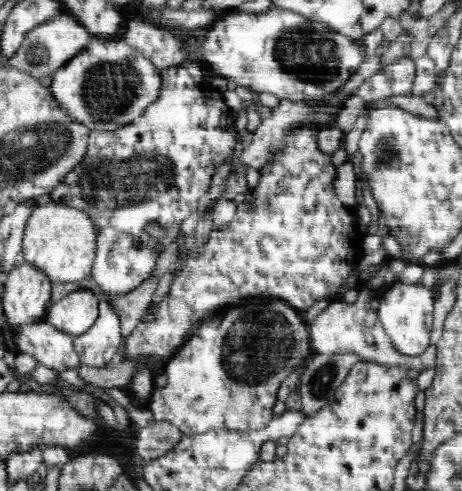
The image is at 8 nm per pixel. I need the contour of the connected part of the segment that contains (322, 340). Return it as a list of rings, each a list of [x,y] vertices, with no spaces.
[[[339,300],[330,302],[327,307],[318,313],[311,324],[311,347],[314,354],[324,354],[326,357],[334,354],[352,353],[362,361],[374,364],[388,364],[421,371],[436,365],[437,345],[430,345],[429,349],[420,355],[403,353],[397,349],[392,339],[388,338],[387,330],[383,328],[377,310],[364,301],[358,300],[349,304]]]

